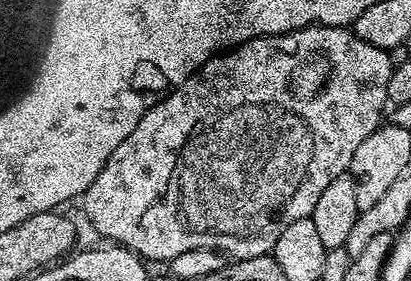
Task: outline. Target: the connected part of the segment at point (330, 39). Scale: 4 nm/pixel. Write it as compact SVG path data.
M304 26L301 30L292 30L290 34L252 38L213 55L191 77L183 80L183 84L179 84L167 97L156 102L145 113L143 120L135 124L131 136L127 136L127 140L123 140L123 144L119 144L119 148L111 152L99 176L95 176L95 180L85 189L83 203L85 202L86 220L93 225L94 232L102 234L105 240L124 246L127 250L137 251L142 259L150 263L153 261L165 264L170 258L179 256L179 252L195 248L215 250L233 260L266 257L273 251L279 236L283 236L283 231L288 226L295 224L295 220L303 220L312 215L327 184L331 184L335 176L348 171L359 144L363 144L363 140L367 140L367 136L371 136L371 132L382 125L381 113L389 102L387 80L391 80L395 65L394 59L389 58L392 58L390 51L375 48L375 44L367 44L367 40L359 40L352 29L344 26Z

